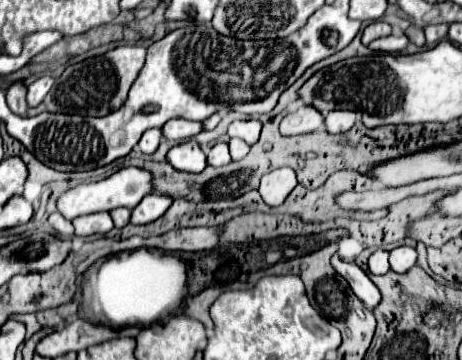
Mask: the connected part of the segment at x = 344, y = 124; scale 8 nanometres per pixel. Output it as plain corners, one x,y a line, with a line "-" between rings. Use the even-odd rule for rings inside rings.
335,110
335,112
329,112
325,116
325,126
327,126
329,134
343,134
343,132
351,130
355,122
357,122
357,114
349,112
349,110
347,112

